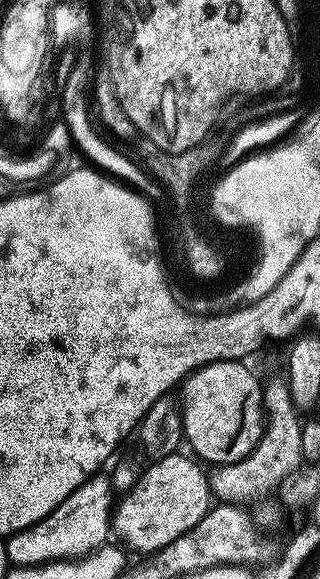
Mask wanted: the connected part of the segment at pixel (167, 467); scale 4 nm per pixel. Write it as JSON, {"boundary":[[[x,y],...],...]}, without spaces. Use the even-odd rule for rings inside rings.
{"boundary":[[[181,455],[153,460],[132,488],[116,501],[111,512],[111,532],[126,549],[134,548],[137,554],[157,552],[167,542],[175,542],[179,534],[187,534],[191,526],[208,514],[211,493],[206,469],[201,469],[202,465],[192,455]]]}

